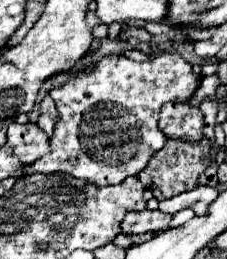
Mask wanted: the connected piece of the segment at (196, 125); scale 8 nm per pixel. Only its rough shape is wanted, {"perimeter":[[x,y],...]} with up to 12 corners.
{"perimeter":[[170,101],[158,127],[170,139],[202,137],[202,115],[190,103]]}

